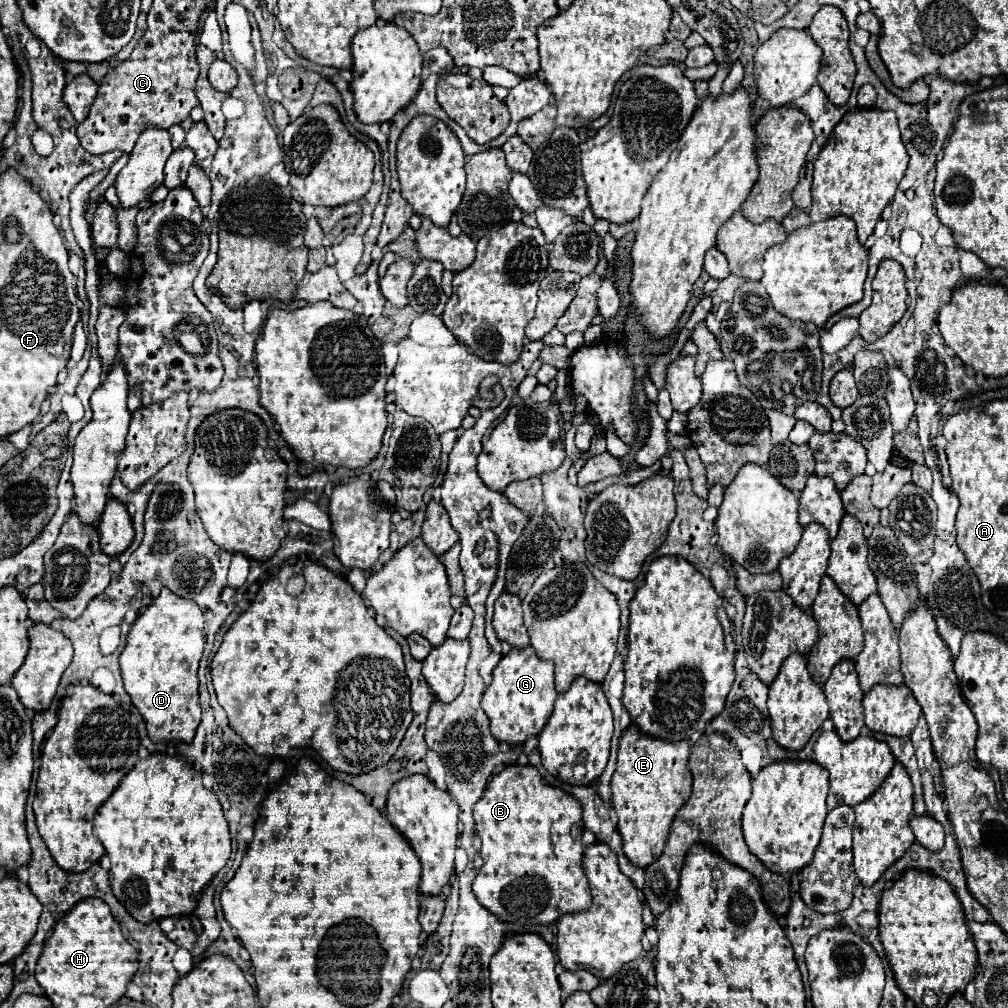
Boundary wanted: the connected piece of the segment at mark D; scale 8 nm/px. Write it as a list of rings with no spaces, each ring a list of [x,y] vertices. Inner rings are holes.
[[[163,592],[151,604],[147,610],[143,610],[137,618],[137,622],[131,626],[131,632],[127,636],[127,646],[121,652],[121,674],[125,682],[125,690],[131,696],[133,706],[139,710],[147,724],[149,738],[153,742],[191,742],[195,736],[195,730],[201,722],[201,706],[199,706],[199,680],[197,680],[197,668],[203,654],[205,638],[203,638],[203,610],[187,598],[179,598],[173,592]]]

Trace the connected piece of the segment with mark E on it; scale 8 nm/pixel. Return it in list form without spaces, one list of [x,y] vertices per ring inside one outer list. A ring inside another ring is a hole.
[[[633,724],[623,732],[619,742],[619,758],[617,758],[617,770],[613,774],[613,798],[611,806],[617,812],[617,830],[623,838],[623,852],[627,860],[639,868],[647,868],[653,864],[655,858],[661,856],[665,840],[669,836],[671,822],[677,814],[677,810],[689,800],[691,796],[691,770],[687,766],[689,760],[689,742],[665,742],[659,738],[649,738],[639,732]]]

